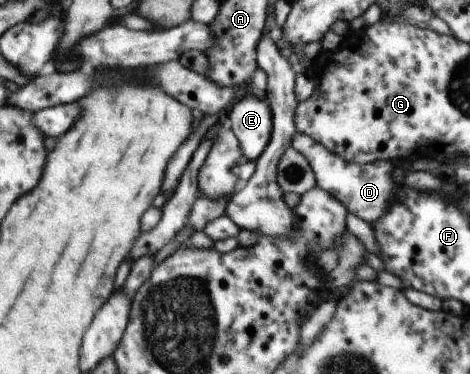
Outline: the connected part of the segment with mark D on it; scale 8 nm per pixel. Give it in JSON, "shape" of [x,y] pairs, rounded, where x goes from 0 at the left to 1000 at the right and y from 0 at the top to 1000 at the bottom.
{"shape":[[[634,350],[626,353],[619,393],[653,425],[666,457],[670,495],[734,545],[738,570],[749,570],[753,580],[785,602],[804,594],[828,564],[845,527],[853,495],[834,481],[832,457],[840,447],[830,439],[830,428],[804,428],[785,439],[734,430],[719,412],[694,401],[687,388],[660,372],[660,364]]]}

